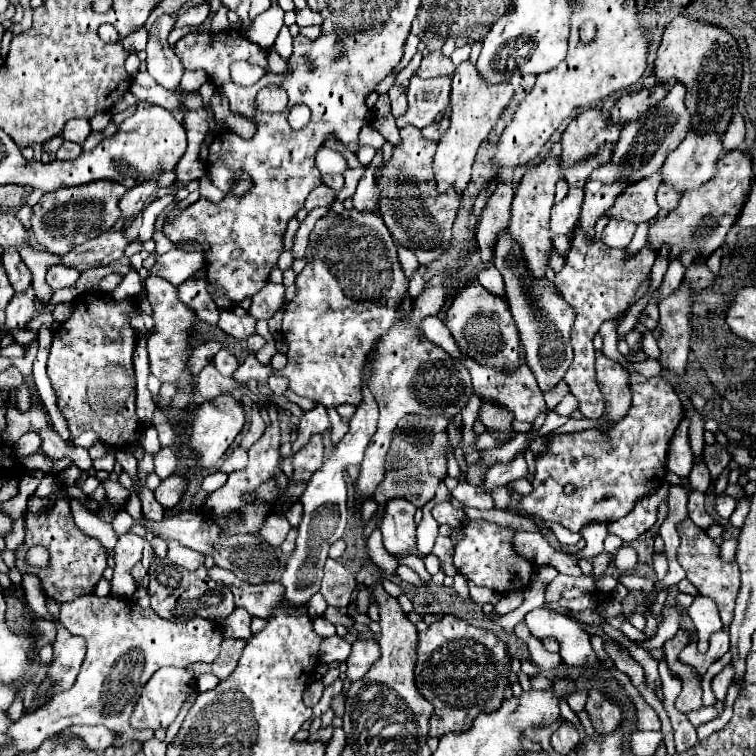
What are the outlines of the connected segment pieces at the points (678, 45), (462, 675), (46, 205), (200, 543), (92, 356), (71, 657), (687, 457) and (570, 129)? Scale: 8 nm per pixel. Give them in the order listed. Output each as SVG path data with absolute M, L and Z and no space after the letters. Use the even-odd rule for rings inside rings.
M679 15L663 33L653 73L657 85L685 85L685 107L691 113L691 129L695 133L717 133L721 137L727 131L727 125L737 111L741 85L741 51L727 31L717 25L699 23L691 17Z
M445 615L439 623L429 625L425 633L419 633L419 647L417 647L417 689L429 703L433 703L433 721L431 721L431 737L441 737L445 733L459 733L467 731L473 725L473 719L479 713L493 713L501 707L505 699L505 687L509 685L511 673L511 655L507 645L491 631L475 627L457 615Z
M87 183L85 187L69 187L65 191L53 191L45 193L43 199L33 207L31 217L31 231L35 241L51 251L53 255L65 255L71 251L71 247L81 245L101 233L105 233L109 227L117 223L121 217L121 211L117 207L119 199L125 195L125 187L117 187L117 183ZM73 221L73 223L71 223ZM79 233L81 239L65 239L65 235Z
M181 511L181 513L175 513L175 515L167 515L159 523L143 519L143 523L147 525L147 529L153 535L165 535L165 539L177 539L185 547L191 547L191 549L195 549L203 555L211 555L215 559L217 567L235 573L241 581L247 581L251 585L279 581L277 553L259 535L229 535L229 533L223 533L219 525L203 519L201 515L195 515L193 511Z
M87 291L73 305L73 315L53 335L47 361L47 375L67 427L73 437L91 429L105 443L115 443L117 439L123 443L129 435L137 443L143 429L135 413L133 373L133 351L139 331L131 327L131 319L137 315L137 303L133 299L115 301L103 291Z
M59 623L57 639L53 643L53 661L49 667L49 675L53 675L57 691L73 687L83 659L85 659L85 639L71 635Z
M685 417L685 421L677 427L671 445L669 445L669 453L667 453L667 467L677 473L681 479L687 479L695 461L695 455L691 451L691 443L685 439L687 437L687 429L689 429L689 421Z
M585 109L563 131L559 165L573 167L597 155L607 143L615 143L621 127L605 127L605 117L599 109Z

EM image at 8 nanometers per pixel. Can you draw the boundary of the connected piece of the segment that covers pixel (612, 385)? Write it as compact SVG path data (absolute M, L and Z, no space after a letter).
M595 351L595 375L597 375L597 385L601 387L601 393L605 397L605 413L599 417L595 429L601 433L607 433L609 427L621 421L631 403L631 389L629 389L629 371L619 365L613 359L603 357L601 351Z

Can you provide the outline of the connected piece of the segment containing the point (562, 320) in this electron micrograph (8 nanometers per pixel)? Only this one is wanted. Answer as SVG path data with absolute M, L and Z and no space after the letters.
M507 231L499 235L493 265L505 279L505 301L509 303L511 315L519 329L527 365L533 371L541 391L551 391L563 379L573 359L573 349L569 347L569 331L575 321L575 311L569 307L569 303L565 303L565 299L559 299L555 295L549 279L545 283L533 283L533 279L525 275L527 267L525 259L521 259L521 249L517 247L517 243L513 243L513 239L509 239Z

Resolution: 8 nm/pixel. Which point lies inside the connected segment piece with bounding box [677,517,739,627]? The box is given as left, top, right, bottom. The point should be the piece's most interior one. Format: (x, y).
(698, 554)

